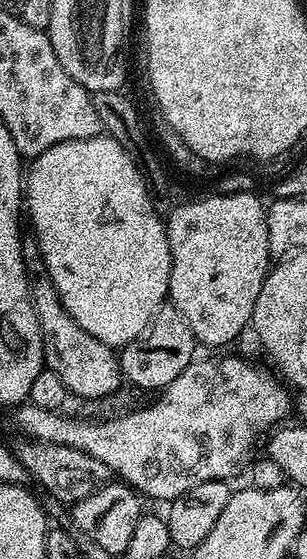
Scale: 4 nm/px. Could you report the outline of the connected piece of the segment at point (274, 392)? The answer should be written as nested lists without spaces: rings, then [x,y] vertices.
[[[213,354],[210,360],[194,359],[193,363],[187,366],[187,370],[183,370],[183,374],[179,374],[179,378],[175,378],[175,382],[171,382],[163,389],[160,395],[158,395],[161,397],[154,404],[149,404],[146,408],[139,409],[138,412],[129,412],[126,416],[115,417],[114,420],[76,420],[73,416],[61,416],[65,414],[62,414],[60,411],[48,412],[39,406],[25,402],[16,409],[16,412],[18,411],[17,424],[25,431],[24,435],[26,437],[42,440],[48,444],[71,446],[75,450],[83,450],[87,454],[91,454],[91,458],[99,458],[99,462],[103,462],[103,466],[107,466],[114,477],[120,478],[125,484],[140,493],[142,497],[150,496],[153,500],[171,502],[179,494],[191,490],[191,486],[199,486],[199,482],[211,482],[212,480],[232,481],[232,476],[239,475],[241,467],[243,467],[243,472],[246,465],[250,463],[251,457],[254,455],[254,453],[252,454],[253,447],[257,444],[257,435],[265,431],[265,433],[268,433],[274,426],[288,421],[290,419],[290,417],[288,418],[289,412],[291,416],[291,398],[289,400],[286,390],[267,371],[245,362],[239,356],[217,356],[221,355]]]

